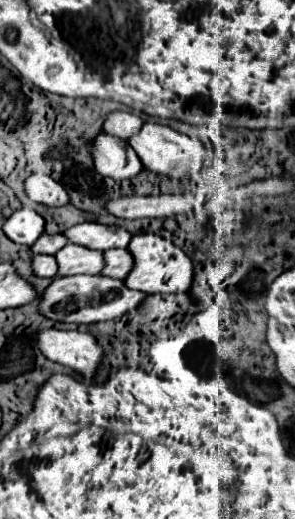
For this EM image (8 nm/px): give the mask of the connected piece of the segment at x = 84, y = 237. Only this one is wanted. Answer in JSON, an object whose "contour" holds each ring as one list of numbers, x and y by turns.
{"contour":[[79,223,65,231,71,243,93,247,99,251,107,251,111,247,127,247,131,241,131,233,117,225,101,225,101,223]]}

